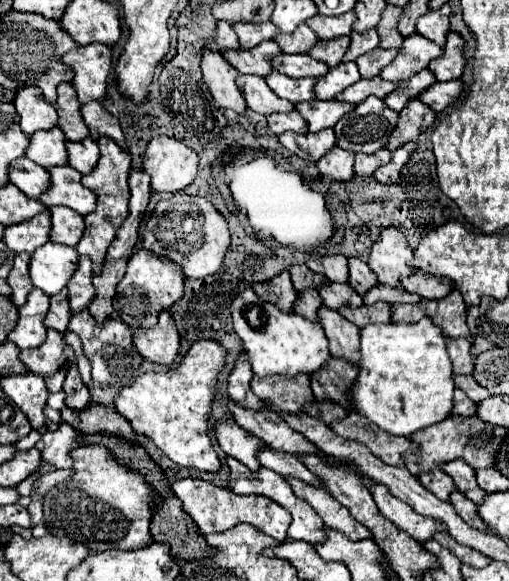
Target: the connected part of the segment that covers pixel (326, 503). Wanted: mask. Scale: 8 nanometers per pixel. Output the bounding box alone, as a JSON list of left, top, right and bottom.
[287,477,371,541]

